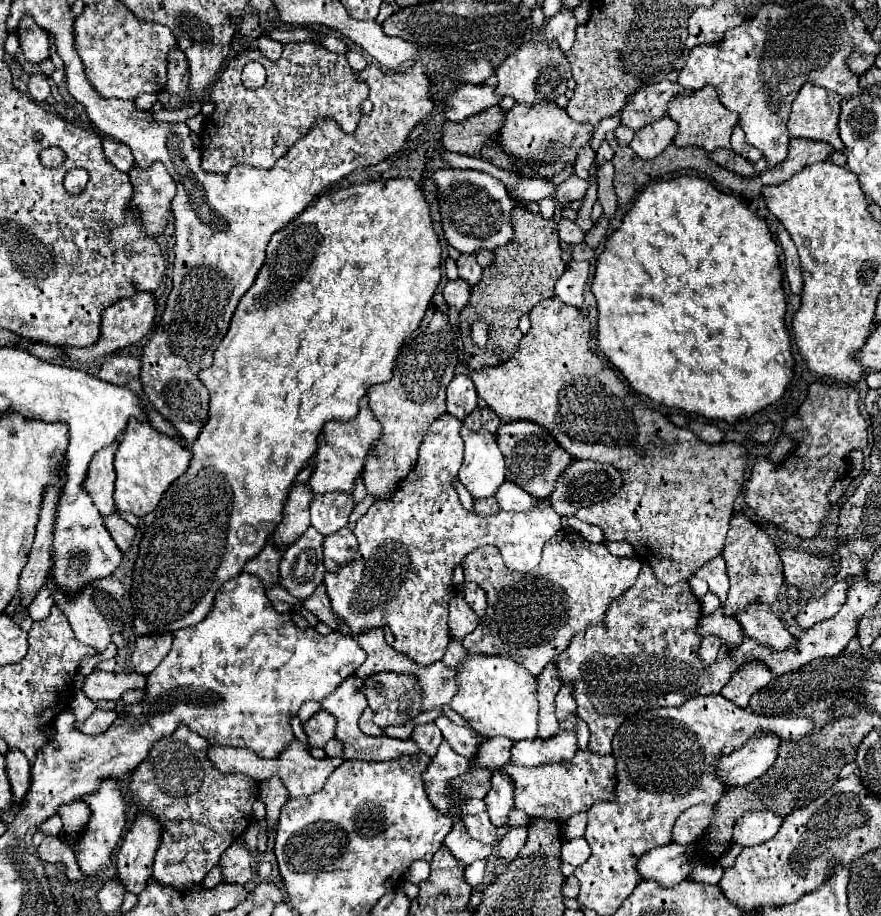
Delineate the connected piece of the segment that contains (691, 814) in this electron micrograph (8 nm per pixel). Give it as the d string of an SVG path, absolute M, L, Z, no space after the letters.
M698 804L688 808L674 824L672 842L678 842L678 844L696 842L702 836L702 832L708 828L712 816L714 816L714 806Z

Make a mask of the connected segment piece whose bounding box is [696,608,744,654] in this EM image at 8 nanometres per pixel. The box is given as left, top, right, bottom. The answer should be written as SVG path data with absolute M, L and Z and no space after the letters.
M720 608L714 614L702 616L696 626L696 632L700 634L700 638L718 636L722 640L722 644L726 646L728 654L734 652L742 644L742 638L744 638L744 632L742 632L738 620L736 618L730 620L730 616L722 616Z

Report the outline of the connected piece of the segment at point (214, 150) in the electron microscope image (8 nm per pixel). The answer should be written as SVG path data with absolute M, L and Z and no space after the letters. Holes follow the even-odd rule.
M320 42L284 44L282 58L276 62L268 60L260 50L246 50L228 62L212 88L210 100L216 110L204 120L200 132L202 168L222 174L236 164L272 168L320 118L330 118L346 134L354 134L362 118L360 106L366 98L366 82L358 80L346 56L330 52ZM250 60L258 60L266 68L266 84L258 90L248 90L240 82L240 72Z

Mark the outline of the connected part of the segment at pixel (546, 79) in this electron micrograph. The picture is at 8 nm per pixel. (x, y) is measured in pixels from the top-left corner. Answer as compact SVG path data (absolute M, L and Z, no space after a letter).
M528 42L528 44L522 44L512 56L504 60L504 64L496 70L496 78L498 78L496 94L500 98L512 96L520 104L534 106L536 102L554 102L560 94L564 94L566 82L572 78L572 72L566 56L562 56L556 44Z

